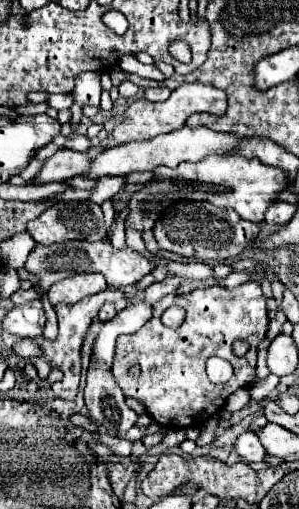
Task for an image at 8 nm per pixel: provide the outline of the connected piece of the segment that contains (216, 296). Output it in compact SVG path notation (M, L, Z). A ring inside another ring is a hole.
M248 281L236 289L222 289L222 287L204 287L204 289L196 289L184 295L166 295L160 301L156 301L152 305L152 319L138 329L132 335L122 335L116 341L116 355L114 355L114 367L112 367L112 375L114 381L120 385L124 397L132 397L138 403L142 403L148 411L148 415L162 427L166 429L184 429L184 427L202 427L210 417L214 417L218 413L218 409L222 409L226 405L228 395L236 389L236 387L250 387L254 381L254 369L256 369L256 349L260 345L260 341L266 337L268 331L268 311L266 311L266 297L262 295L260 283L256 281ZM178 305L186 311L186 319L180 327L176 329L168 329L162 325L162 313L172 307ZM236 341L246 341L250 345L248 353L244 357L236 357L232 351L232 345ZM210 357L222 357L226 361L232 363L234 367L234 379L226 385L214 385L206 371L204 365ZM130 365L140 365L140 377L130 377L128 375L128 367Z

